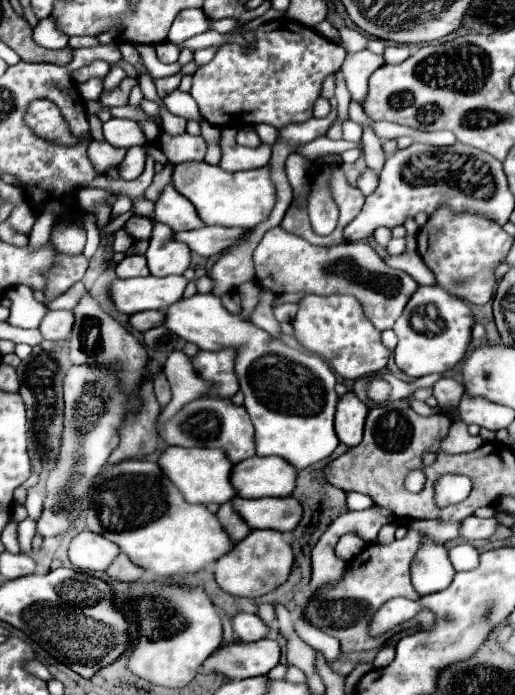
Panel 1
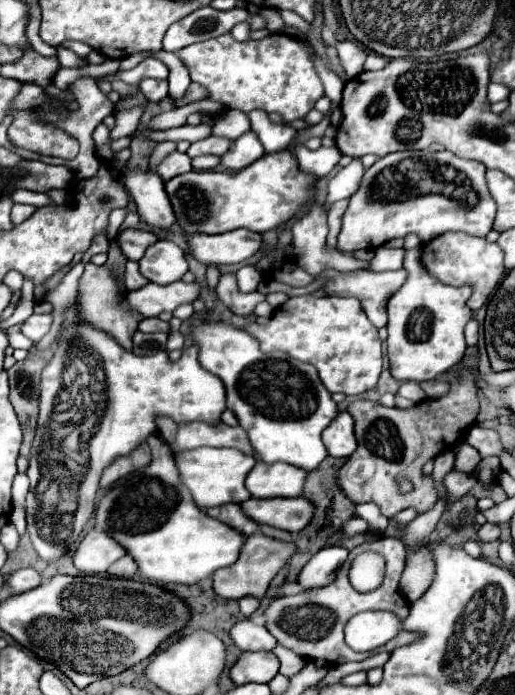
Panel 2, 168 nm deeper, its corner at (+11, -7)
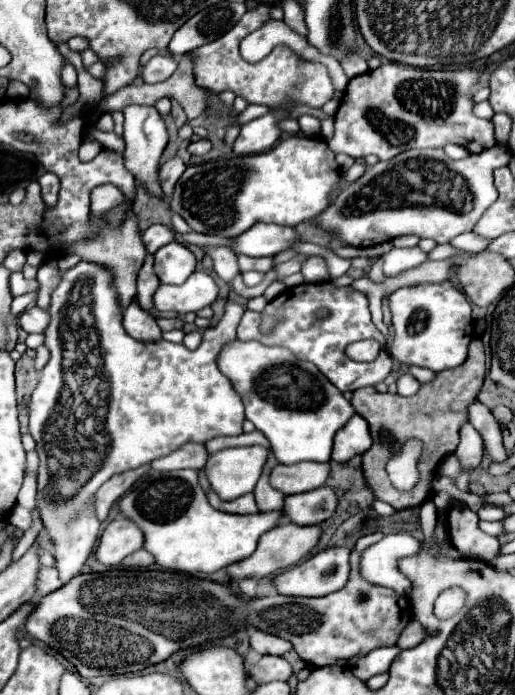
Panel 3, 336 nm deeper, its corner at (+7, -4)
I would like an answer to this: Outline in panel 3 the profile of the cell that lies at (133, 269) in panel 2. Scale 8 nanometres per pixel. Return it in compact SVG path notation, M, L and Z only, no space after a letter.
M149 254L147 258L145 258L145 262L143 262L143 268L139 270L139 278L137 278L137 290L139 290L139 294L137 294L137 302L141 304L141 308L143 310L149 310L151 308L151 296L153 296L153 292L159 288L159 280L157 280L157 276L155 276L155 272L153 272L153 256Z

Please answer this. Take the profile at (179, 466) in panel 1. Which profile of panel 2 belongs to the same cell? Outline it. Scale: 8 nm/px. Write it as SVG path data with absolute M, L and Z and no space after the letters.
M199 447L193 451L185 451L175 459L183 485L191 491L195 503L199 507L215 507L225 503L243 503L249 499L249 491L245 487L245 477L255 465L251 455L245 455L237 449L215 449L215 447Z

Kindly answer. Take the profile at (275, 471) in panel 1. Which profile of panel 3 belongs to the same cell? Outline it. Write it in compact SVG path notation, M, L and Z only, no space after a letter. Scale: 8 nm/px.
M297 462L297 464L277 464L269 474L269 484L283 494L301 494L315 490L325 484L329 474L329 464L321 462Z

